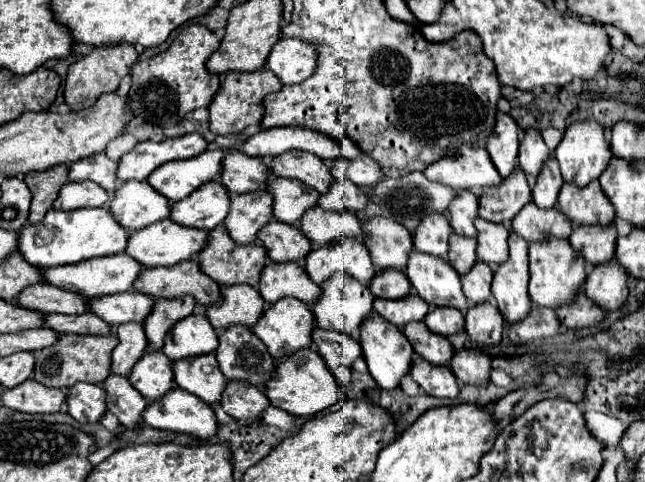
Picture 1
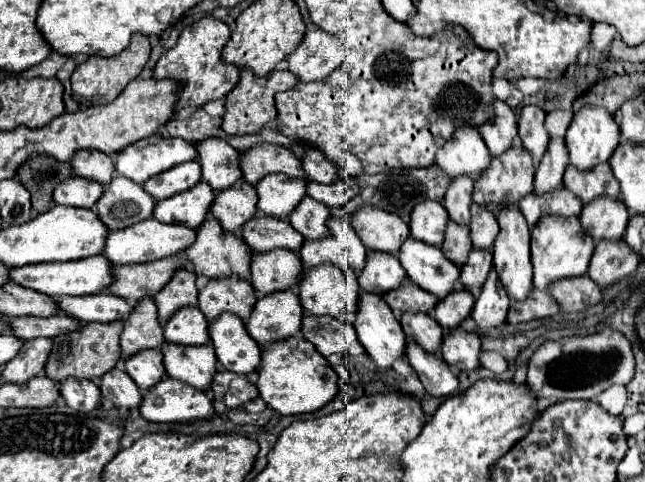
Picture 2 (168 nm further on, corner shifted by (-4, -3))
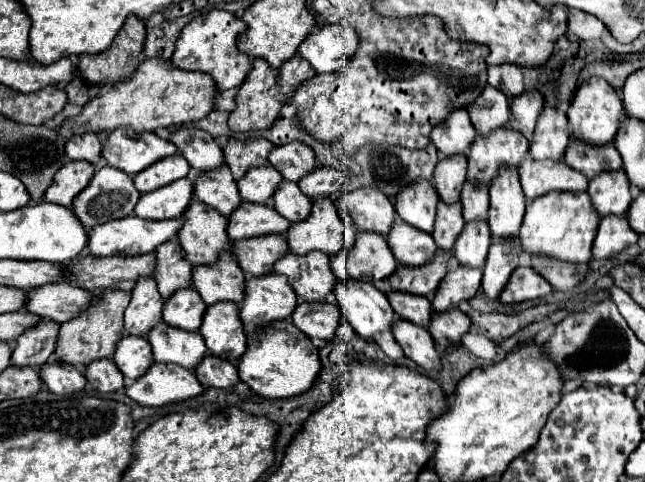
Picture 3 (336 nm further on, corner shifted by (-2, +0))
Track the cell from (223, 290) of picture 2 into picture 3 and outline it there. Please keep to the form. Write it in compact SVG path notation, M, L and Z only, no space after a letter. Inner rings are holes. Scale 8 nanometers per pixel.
M221 255L215 265L193 267L193 287L207 305L231 301L241 305L245 297L245 273L235 257Z

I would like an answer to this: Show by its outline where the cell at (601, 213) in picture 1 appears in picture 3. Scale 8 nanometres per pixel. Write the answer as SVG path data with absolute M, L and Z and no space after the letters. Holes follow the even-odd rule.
M571 141L565 151L563 163L575 171L581 171L587 179L593 179L603 171L619 171L621 155L613 147L613 143L609 143L607 147L587 147L583 143Z

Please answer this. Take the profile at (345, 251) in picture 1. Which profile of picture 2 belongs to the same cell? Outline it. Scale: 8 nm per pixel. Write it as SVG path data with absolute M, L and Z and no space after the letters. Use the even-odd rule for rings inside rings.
M331 216L327 222L329 234L321 240L305 240L299 250L299 258L305 268L313 268L317 264L337 264L349 266L353 272L361 272L367 250L359 236L355 234L349 220Z

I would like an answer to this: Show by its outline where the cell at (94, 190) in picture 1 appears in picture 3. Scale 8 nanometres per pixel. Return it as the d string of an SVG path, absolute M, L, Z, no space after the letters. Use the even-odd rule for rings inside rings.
M71 161L63 165L55 175L53 185L45 191L43 201L71 207L75 195L79 195L79 191L91 181L91 175L95 175L95 167L87 161Z

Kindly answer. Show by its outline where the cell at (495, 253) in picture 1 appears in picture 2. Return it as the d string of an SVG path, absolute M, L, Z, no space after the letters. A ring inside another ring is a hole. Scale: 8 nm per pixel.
M471 206L471 240L475 248L491 248L493 240L497 238L497 218L485 210L485 206Z

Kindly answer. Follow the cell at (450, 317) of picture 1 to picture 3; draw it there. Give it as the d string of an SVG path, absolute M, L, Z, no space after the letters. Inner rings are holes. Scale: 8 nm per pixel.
M459 265L455 271L443 277L443 283L439 285L433 299L433 309L437 313L449 311L457 307L461 301L469 301L471 297L475 297L479 287L481 287L481 271Z

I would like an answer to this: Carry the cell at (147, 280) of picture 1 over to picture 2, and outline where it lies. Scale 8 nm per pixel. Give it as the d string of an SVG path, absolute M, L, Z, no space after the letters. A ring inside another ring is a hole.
M177 256L145 264L113 266L113 282L107 286L107 290L115 296L125 298L130 305L135 306L137 300L155 296L169 282L173 272L181 266L183 262Z

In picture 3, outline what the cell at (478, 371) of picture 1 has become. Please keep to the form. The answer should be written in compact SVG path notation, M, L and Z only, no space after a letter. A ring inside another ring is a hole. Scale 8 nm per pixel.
M451 309L449 313L433 313L429 333L437 345L447 349L447 345L461 345L461 337L469 331L469 325L471 321L465 313L461 313L459 309Z

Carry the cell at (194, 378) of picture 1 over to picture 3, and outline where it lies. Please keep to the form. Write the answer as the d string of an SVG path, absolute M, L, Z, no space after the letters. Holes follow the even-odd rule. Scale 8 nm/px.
M163 321L149 331L147 341L153 347L155 361L175 363L189 371L197 369L197 365L207 355L207 345L199 333L189 333L183 329L169 327Z

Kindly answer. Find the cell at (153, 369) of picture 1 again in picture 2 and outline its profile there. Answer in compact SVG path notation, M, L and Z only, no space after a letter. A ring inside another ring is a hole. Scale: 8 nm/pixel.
M139 350L125 360L125 372L145 392L155 386L165 374L163 354L159 350Z

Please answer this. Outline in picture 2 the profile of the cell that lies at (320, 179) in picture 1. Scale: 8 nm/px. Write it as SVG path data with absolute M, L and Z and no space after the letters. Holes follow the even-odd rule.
M261 142L241 152L239 166L243 172L243 180L249 182L251 186L255 186L263 176L273 174L273 172L301 178L299 158L285 146L269 144L269 142Z

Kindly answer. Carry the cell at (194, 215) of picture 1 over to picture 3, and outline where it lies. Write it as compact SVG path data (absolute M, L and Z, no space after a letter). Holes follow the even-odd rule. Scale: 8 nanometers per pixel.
M183 177L171 185L141 195L135 207L135 215L153 221L183 217L185 209L191 205L191 199L193 199L193 181L189 177Z

